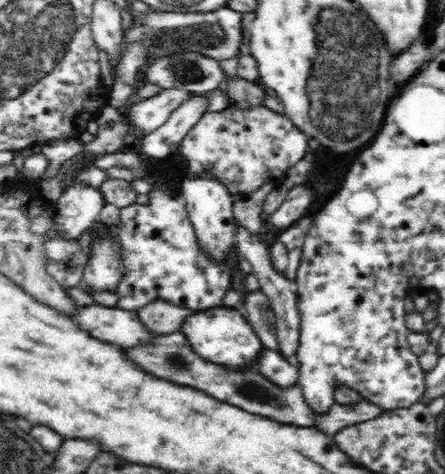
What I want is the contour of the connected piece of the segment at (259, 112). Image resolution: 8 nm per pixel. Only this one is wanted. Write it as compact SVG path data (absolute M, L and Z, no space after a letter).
M256 105L244 110L206 111L180 145L188 163L208 168L238 198L258 191L262 185L282 177L297 161L309 157L308 141L288 117Z

